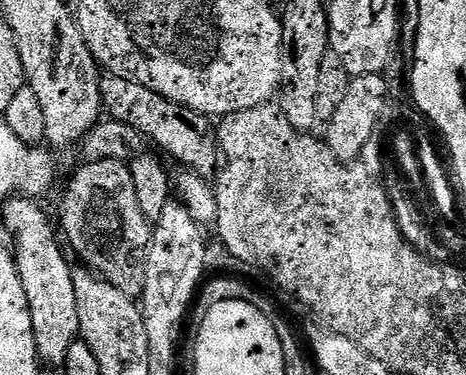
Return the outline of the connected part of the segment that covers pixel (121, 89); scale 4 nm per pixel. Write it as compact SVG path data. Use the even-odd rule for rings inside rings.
M106 75L101 78L102 82L102 108L107 114L111 113L113 120L127 130L135 129L138 133L143 133L154 145L159 145L168 156L179 161L189 172L197 173L199 177L207 179L215 176L220 165L220 146L215 130L212 128L211 118L206 117L199 111L194 111L190 107L181 106L180 103L170 102L163 95L158 95L154 91L148 90L143 85L138 85L134 81L126 81L123 77Z

